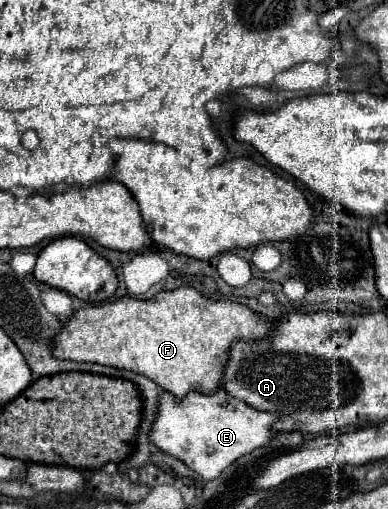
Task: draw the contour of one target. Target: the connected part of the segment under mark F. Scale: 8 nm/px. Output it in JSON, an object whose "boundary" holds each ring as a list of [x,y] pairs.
{"boundary":[[[182,286],[172,292],[160,292],[152,300],[118,298],[106,304],[92,304],[74,310],[62,332],[54,338],[52,356],[60,360],[104,364],[118,370],[138,372],[154,380],[176,398],[188,392],[214,392],[220,388],[222,364],[236,338],[260,340],[270,334],[272,324],[262,322],[250,308],[212,300],[196,288]]]}

